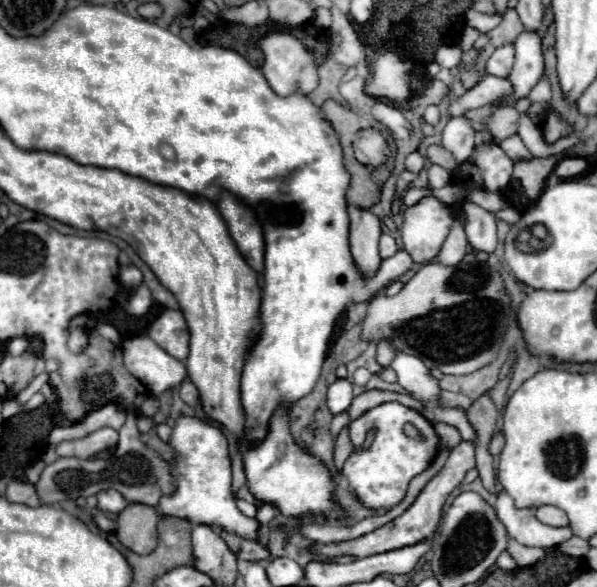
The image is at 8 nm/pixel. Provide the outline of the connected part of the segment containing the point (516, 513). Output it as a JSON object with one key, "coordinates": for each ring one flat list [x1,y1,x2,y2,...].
{"coordinates":[[506,492,498,494,494,510,496,510,500,522,506,526,510,538,518,540,524,546,550,548,550,546,558,546,558,544,562,544,562,542,572,538,570,528,546,526,546,524,538,522,534,510,516,508,514,500]]}

